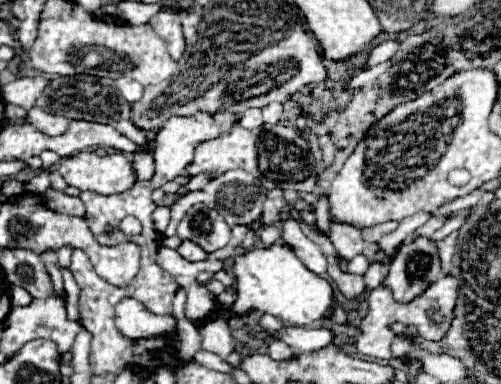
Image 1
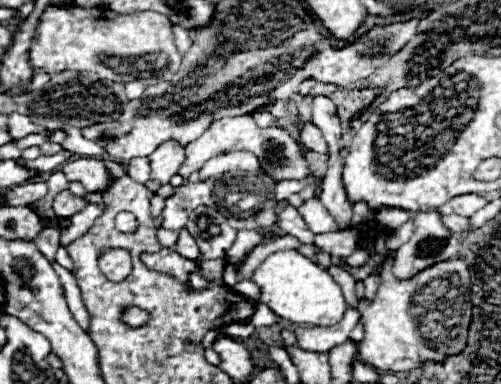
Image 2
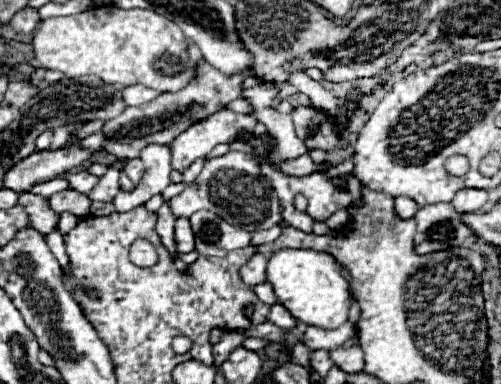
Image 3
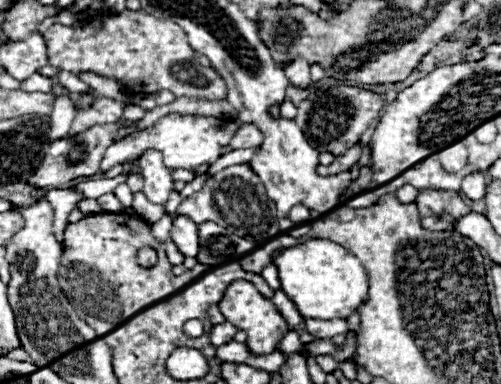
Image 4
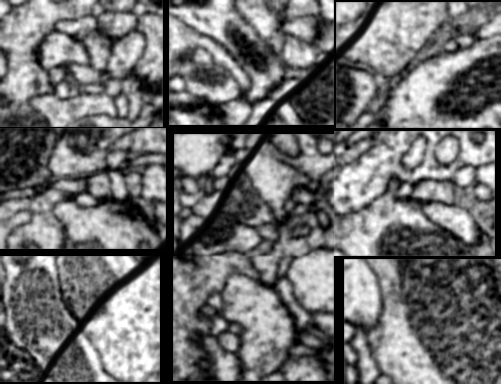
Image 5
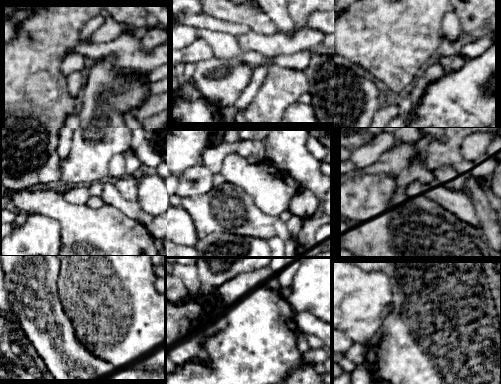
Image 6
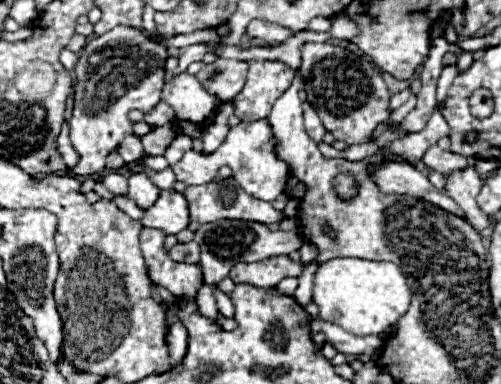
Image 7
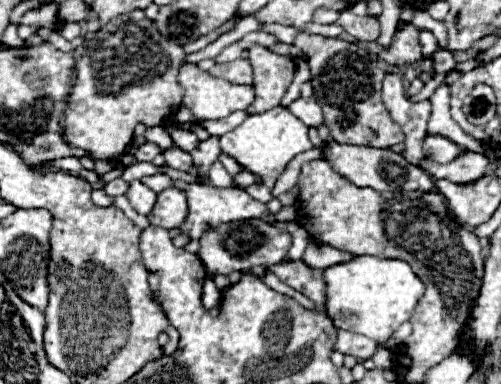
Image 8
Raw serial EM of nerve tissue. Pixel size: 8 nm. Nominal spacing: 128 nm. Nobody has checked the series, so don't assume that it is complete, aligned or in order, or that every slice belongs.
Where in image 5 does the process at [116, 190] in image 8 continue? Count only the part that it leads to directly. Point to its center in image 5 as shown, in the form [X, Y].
[133, 181]

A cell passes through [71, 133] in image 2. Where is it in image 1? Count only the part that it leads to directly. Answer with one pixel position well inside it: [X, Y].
[52, 126]

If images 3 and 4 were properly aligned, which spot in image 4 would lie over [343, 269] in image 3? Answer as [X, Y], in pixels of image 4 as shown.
[339, 261]

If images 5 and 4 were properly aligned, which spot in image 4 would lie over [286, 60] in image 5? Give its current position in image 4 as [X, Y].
[279, 61]

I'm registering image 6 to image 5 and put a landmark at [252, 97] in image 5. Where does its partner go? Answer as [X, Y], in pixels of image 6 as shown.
[254, 95]

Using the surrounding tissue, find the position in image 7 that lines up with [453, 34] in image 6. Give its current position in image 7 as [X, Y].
[455, 29]

